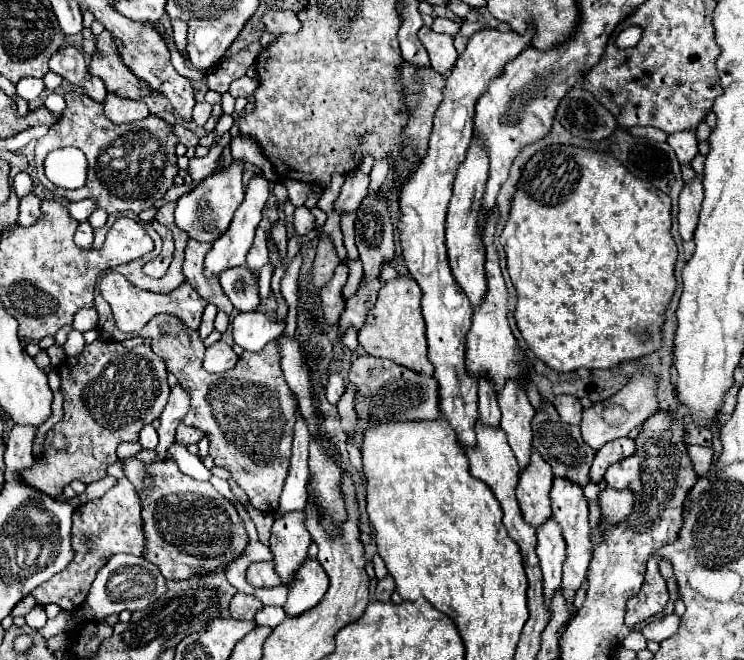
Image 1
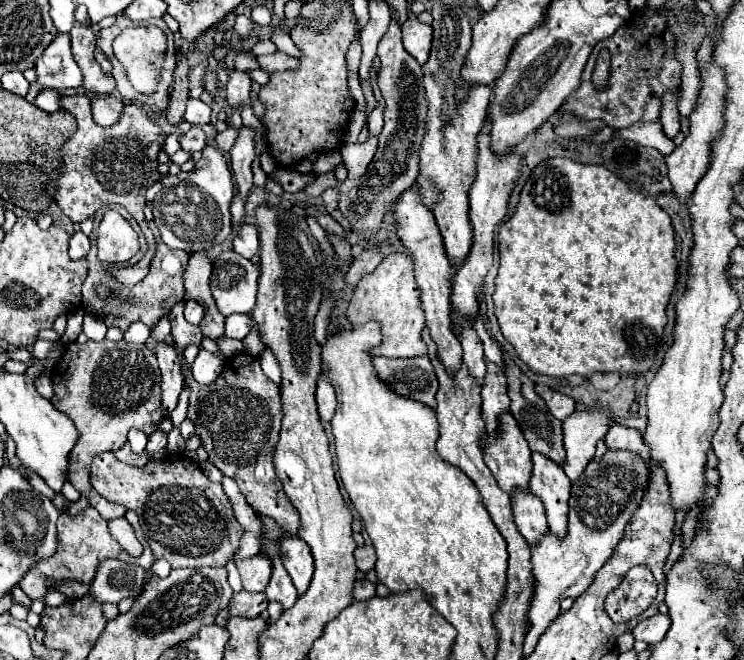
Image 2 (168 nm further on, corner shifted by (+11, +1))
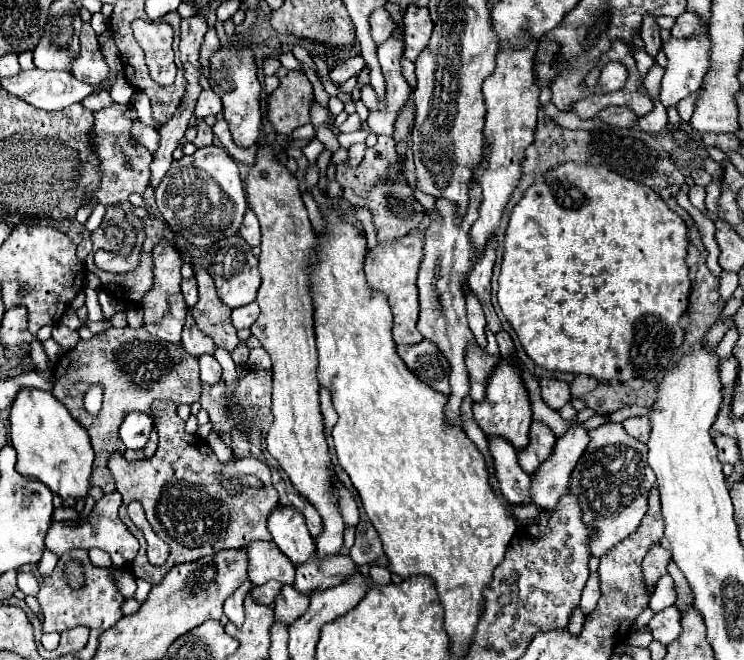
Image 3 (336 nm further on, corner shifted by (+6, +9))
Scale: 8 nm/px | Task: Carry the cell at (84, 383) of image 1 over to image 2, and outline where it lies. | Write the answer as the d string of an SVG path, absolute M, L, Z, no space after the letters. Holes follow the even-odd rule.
M86 341L68 343L64 355L52 369L54 397L52 405L68 415L76 425L80 437L70 453L68 481L80 491L90 493L94 505L106 519L116 519L126 513L118 503L110 503L90 487L90 463L102 451L116 451L126 443L130 427L154 433L154 425L162 421L160 409L160 371L154 353L146 345L132 345L126 341Z

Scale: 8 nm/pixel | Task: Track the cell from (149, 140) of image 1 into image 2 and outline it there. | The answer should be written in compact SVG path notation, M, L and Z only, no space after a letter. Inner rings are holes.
M66 95L60 101L60 109L64 113L74 115L78 129L76 133L66 141L66 145L60 147L60 177L56 183L54 201L62 209L66 217L70 217L74 223L84 221L86 217L94 215L104 205L122 205L140 225L142 233L148 239L148 253L142 261L138 261L132 267L126 267L124 271L112 271L114 277L124 285L136 285L148 275L150 261L156 255L156 241L152 231L148 229L148 223L144 219L144 205L146 205L146 191L162 177L158 171L158 153L162 151L160 137L164 135L160 125L140 107L130 103L124 109L122 119L112 127L100 127L92 119L90 111L90 97L88 95Z

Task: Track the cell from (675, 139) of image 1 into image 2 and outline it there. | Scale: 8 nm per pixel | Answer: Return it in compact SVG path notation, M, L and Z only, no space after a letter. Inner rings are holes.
M666 93L664 95L664 107L660 113L660 123L662 123L662 131L668 139L674 139L680 133L680 115L676 109L676 101L678 101L678 93Z

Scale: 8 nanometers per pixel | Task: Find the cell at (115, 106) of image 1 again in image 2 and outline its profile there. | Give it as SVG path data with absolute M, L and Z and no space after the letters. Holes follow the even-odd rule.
M106 95L106 97L96 97L92 101L92 115L94 121L102 127L110 127L116 121L120 121L124 113L124 101L116 99L114 95Z

